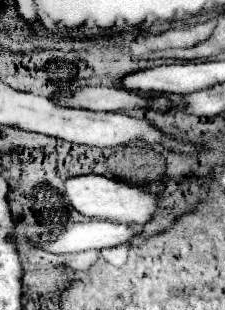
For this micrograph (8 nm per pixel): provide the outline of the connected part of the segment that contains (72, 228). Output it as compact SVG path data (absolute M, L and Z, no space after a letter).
M90 218L86 222L68 222L68 226L56 236L56 240L48 242L32 242L30 244L46 250L46 252L86 252L86 250L102 250L118 244L134 242L134 230L124 224L116 224L110 220Z

